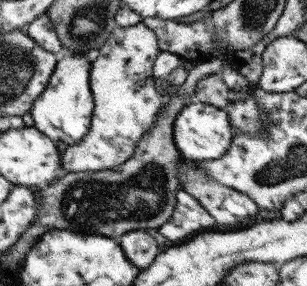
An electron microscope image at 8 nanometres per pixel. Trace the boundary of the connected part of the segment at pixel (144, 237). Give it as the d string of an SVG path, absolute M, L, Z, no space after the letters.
M145 230L128 231L118 238L123 256L136 269L147 268L158 254L158 244Z

